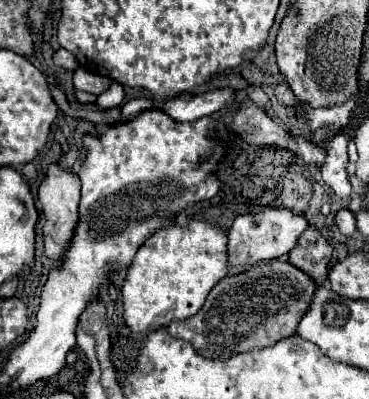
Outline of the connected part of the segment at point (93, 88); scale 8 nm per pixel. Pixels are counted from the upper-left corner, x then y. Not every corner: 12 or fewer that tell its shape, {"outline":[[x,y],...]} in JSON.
{"outline":[[78,68],[72,76],[76,90],[102,94],[110,80]]}

